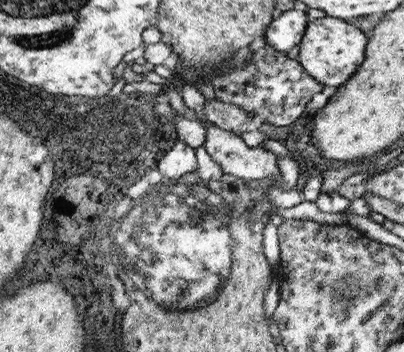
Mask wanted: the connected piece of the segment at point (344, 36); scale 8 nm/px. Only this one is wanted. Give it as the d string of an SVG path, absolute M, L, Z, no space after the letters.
M337 17L311 19L307 23L307 31L299 43L299 62L306 73L313 76L323 86L343 87L366 60L365 47L367 35L361 28L353 27L351 23Z

